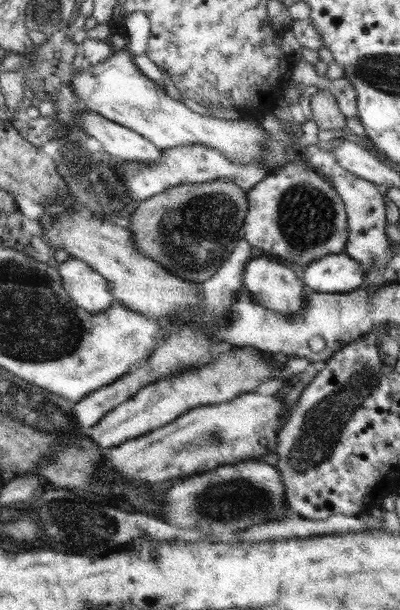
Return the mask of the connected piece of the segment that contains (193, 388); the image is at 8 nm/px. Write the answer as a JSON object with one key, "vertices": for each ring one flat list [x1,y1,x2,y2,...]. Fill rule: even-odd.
{"vertices":[[245,346,233,347,231,352,218,354,217,357,213,358,211,362,209,362,207,366,203,366,203,368,189,370,189,372,179,374,171,380,159,380,155,384,150,384,141,388,127,401,120,403,115,409,108,411,88,432,88,439,93,442,93,445,97,445,97,447,108,451,115,446,119,446,121,443,130,441,137,436,149,434,150,431,171,423,182,413,197,407,197,405,207,405,207,403,211,405,231,401,241,395,239,393,243,393,243,391,252,392,259,387,261,383,270,380,280,380,283,383,287,383,289,379,293,379,295,375,291,377,286,363,286,357,280,354,273,355,273,353,263,352,257,350,257,348]]}

